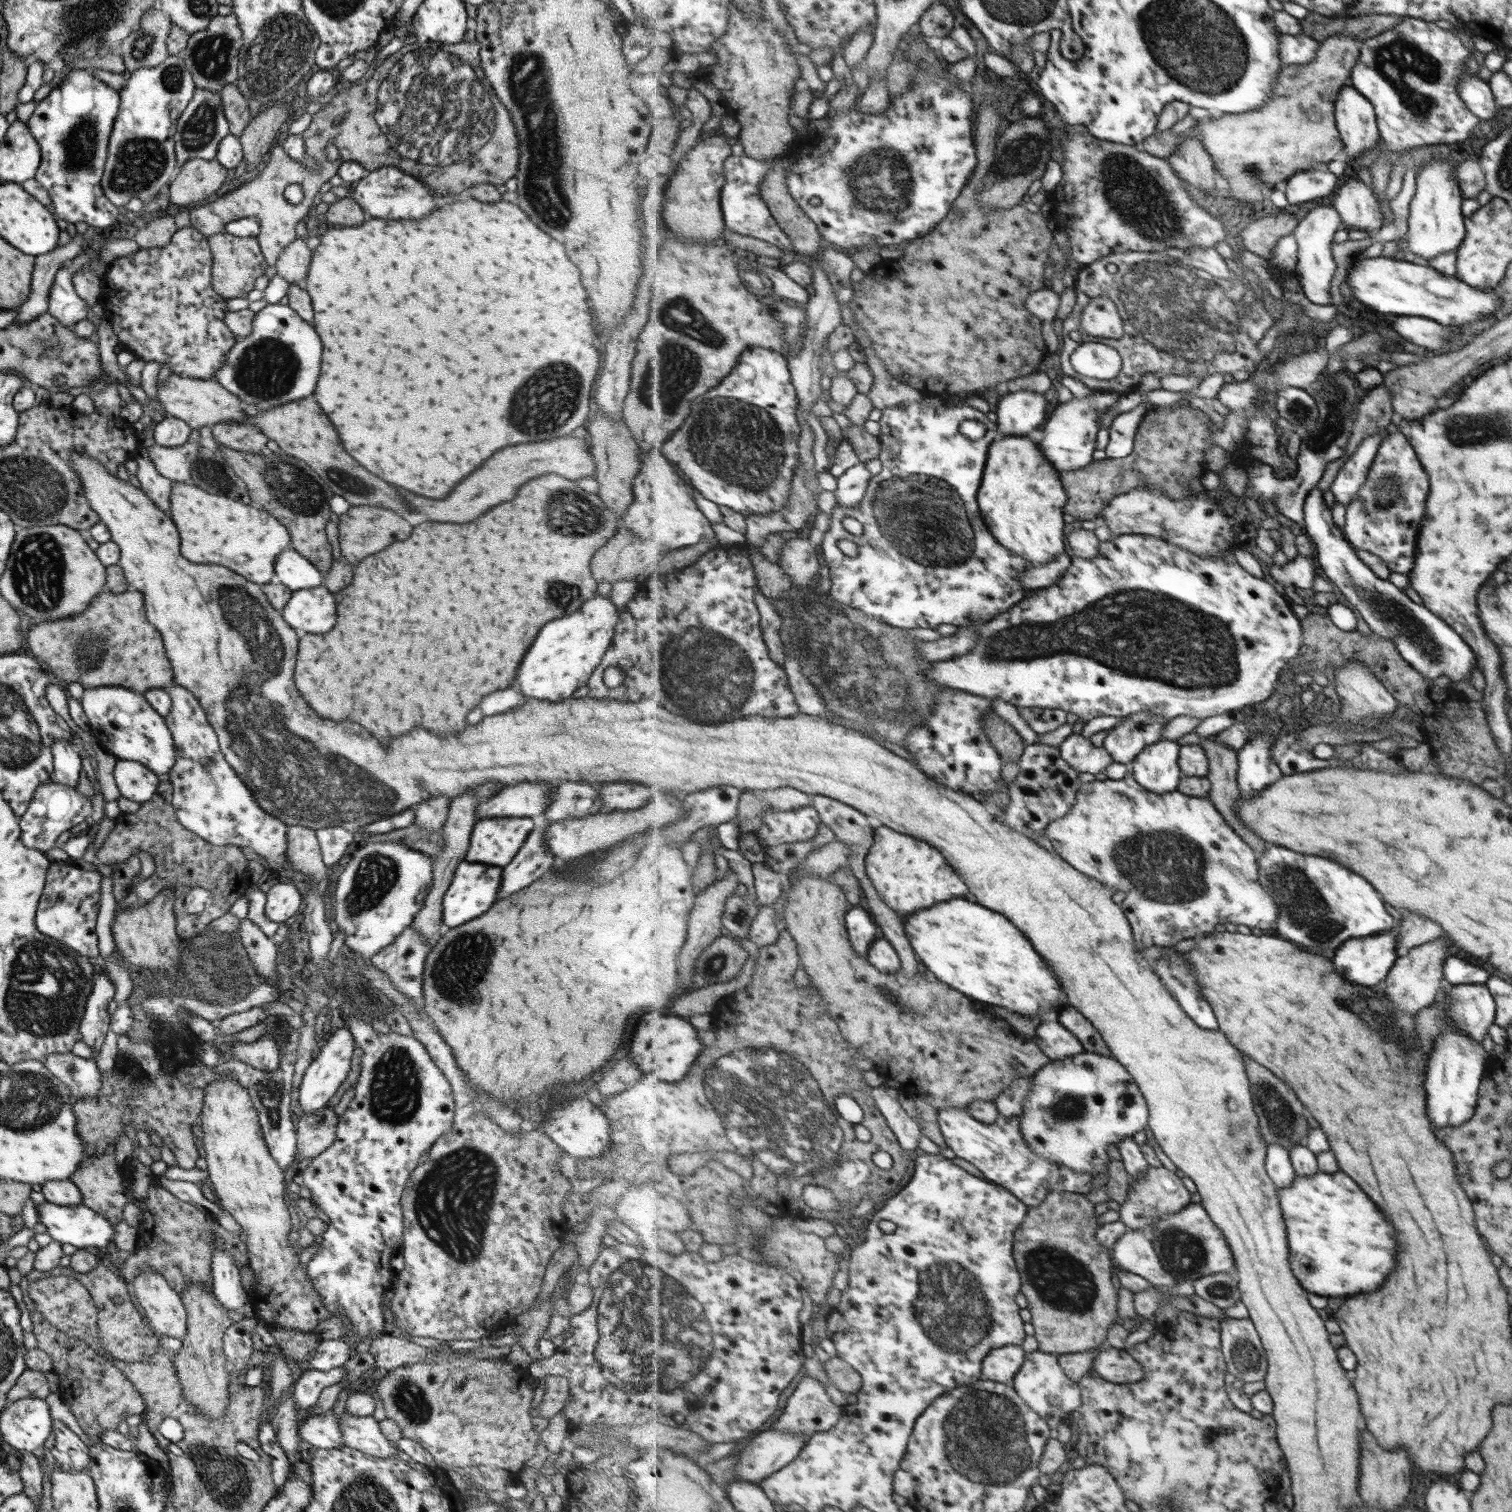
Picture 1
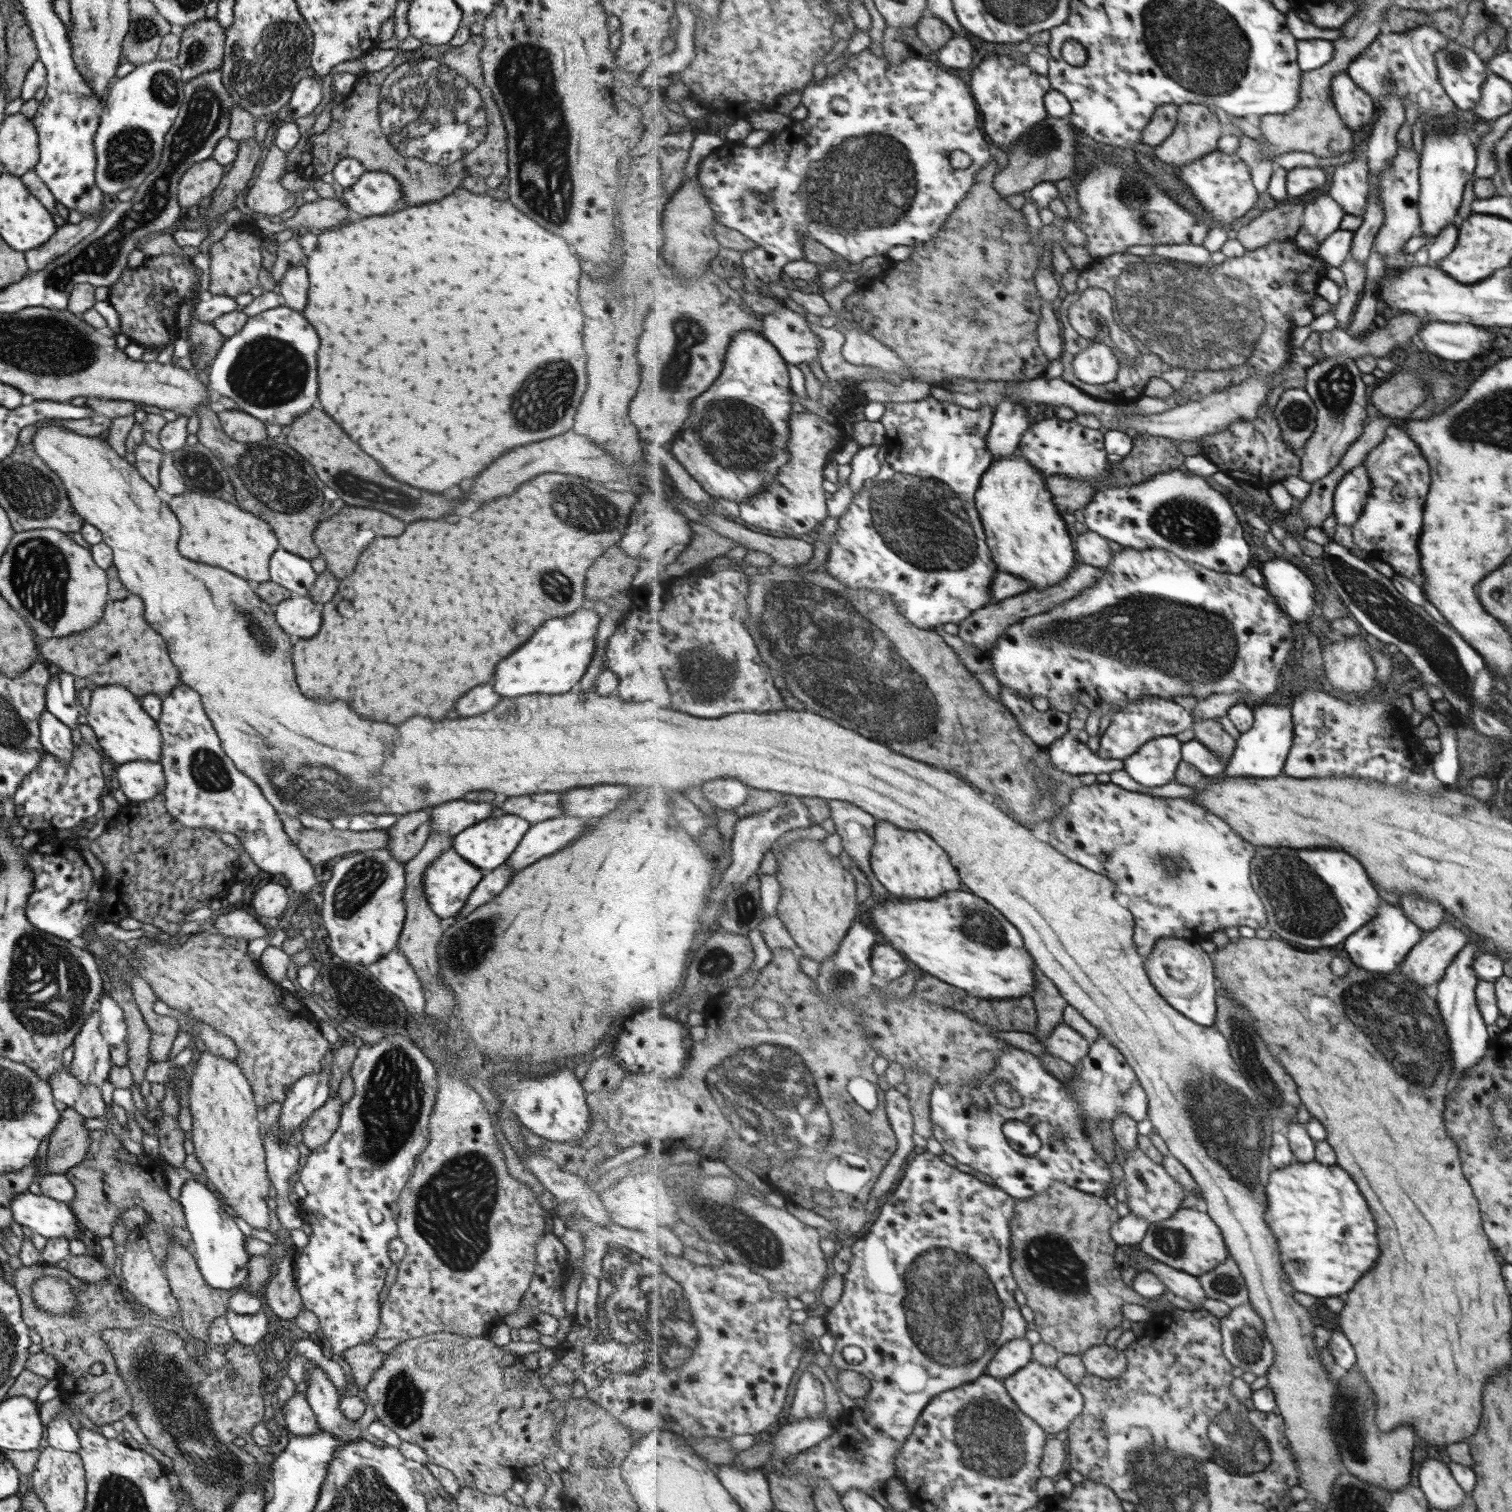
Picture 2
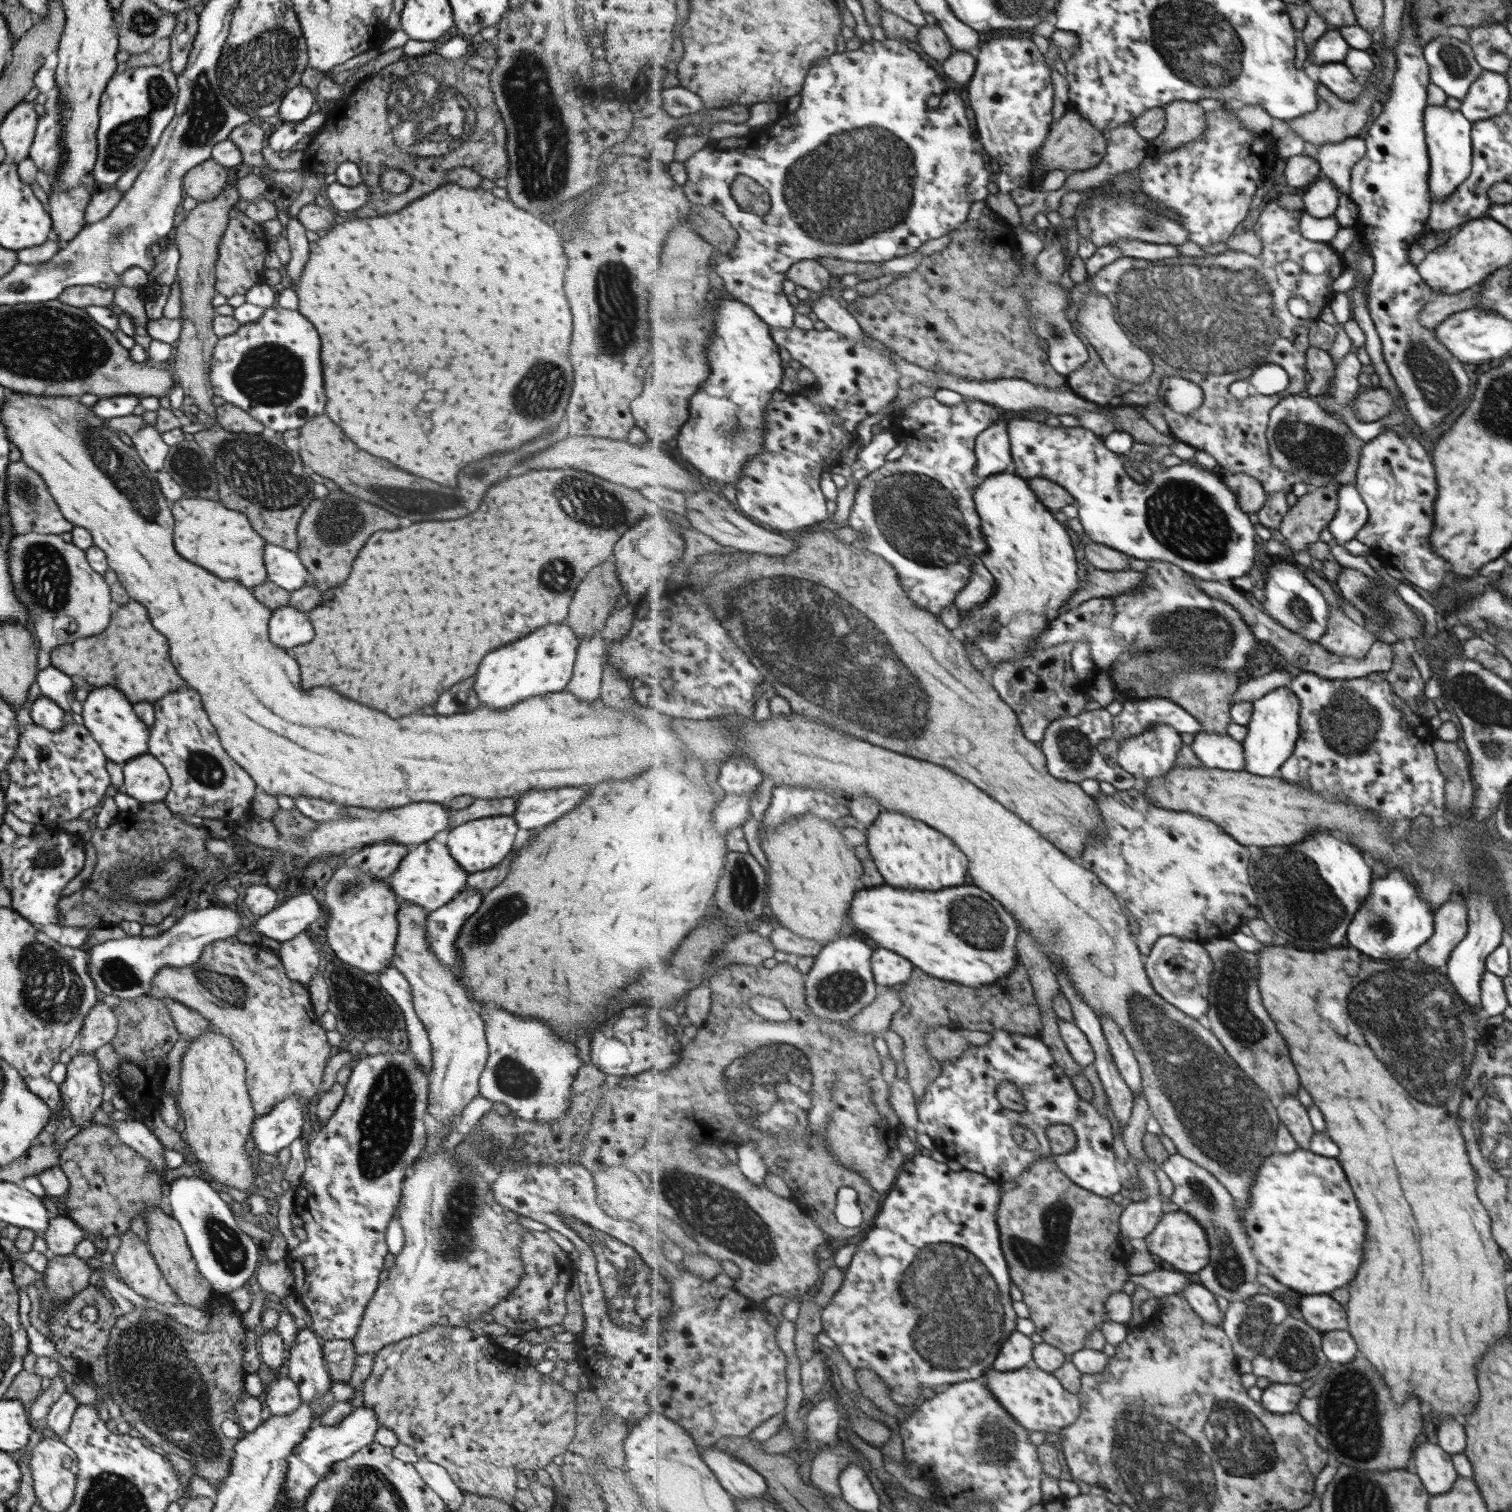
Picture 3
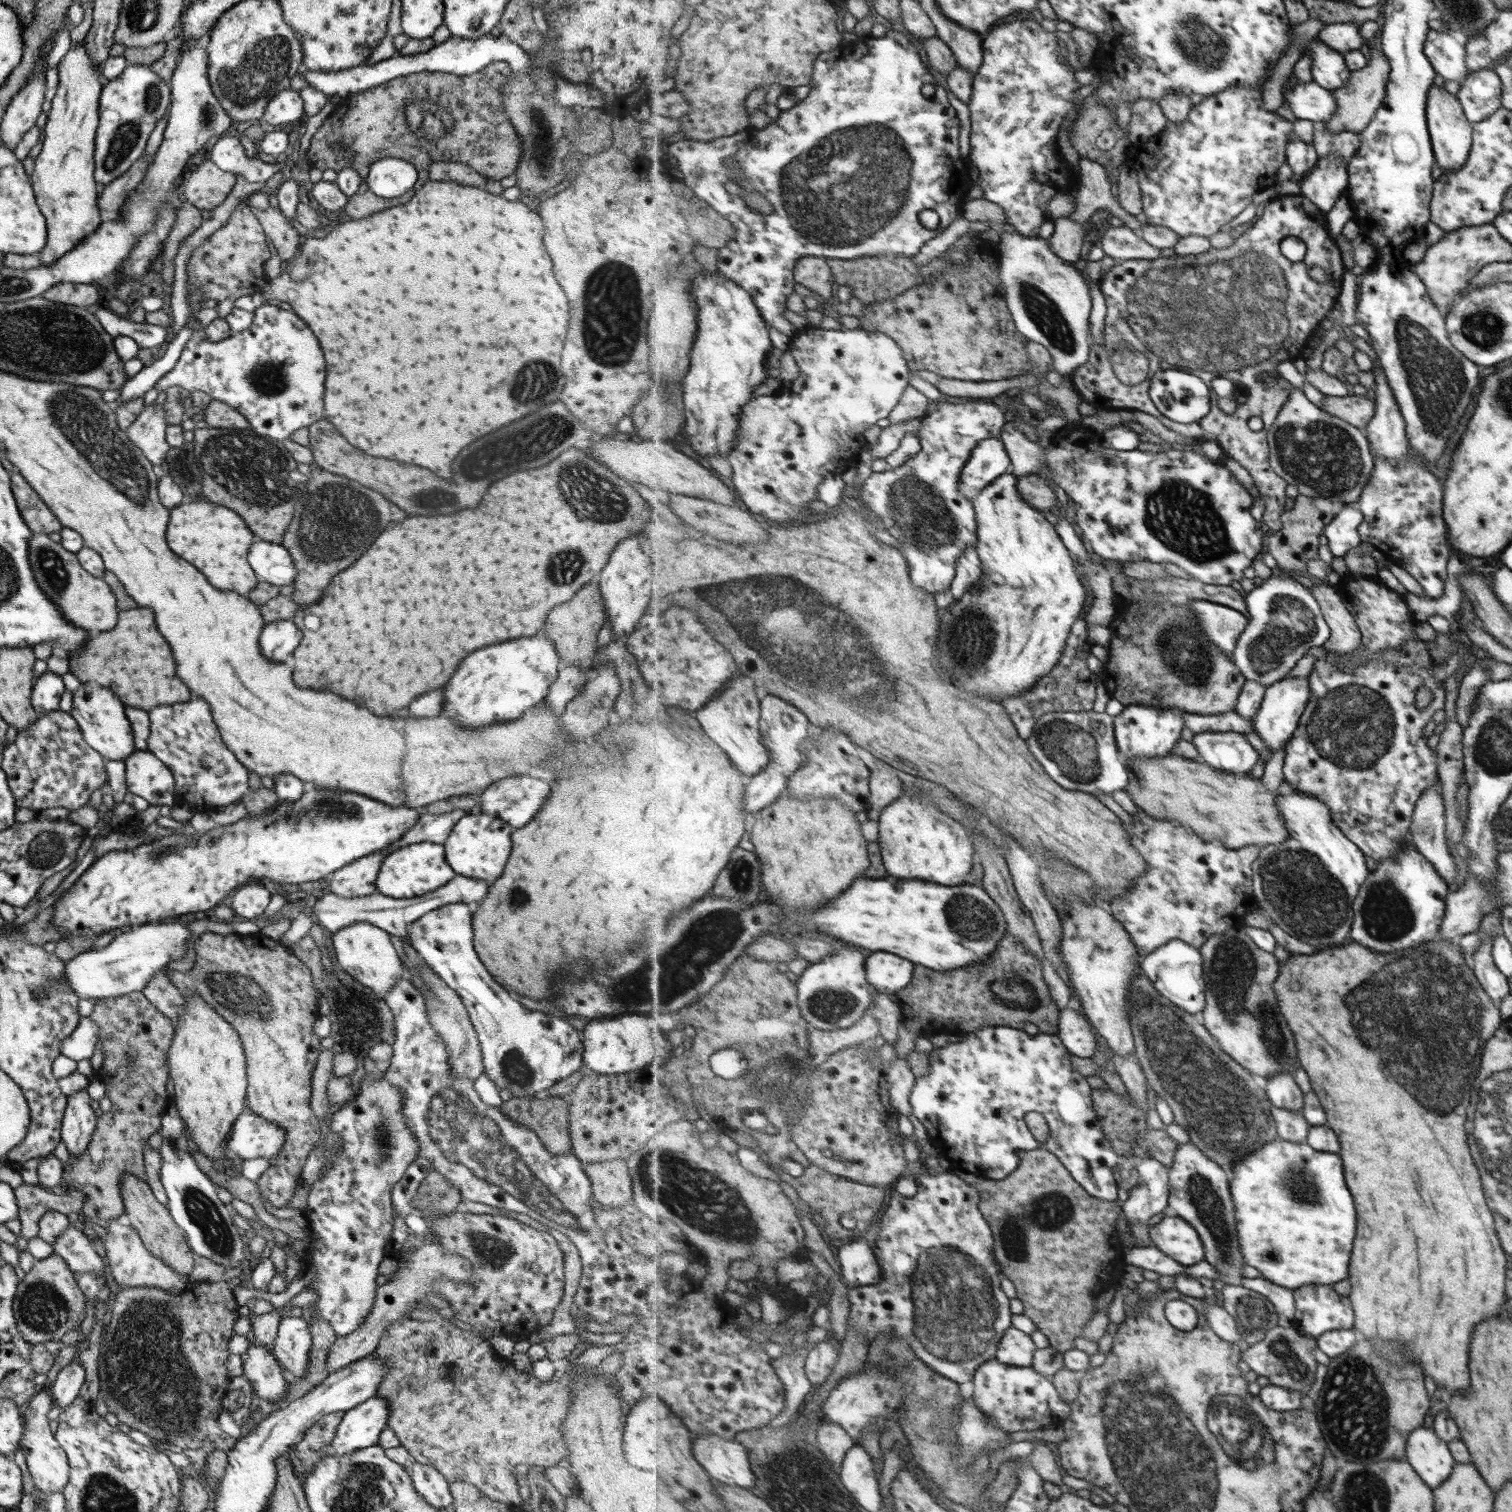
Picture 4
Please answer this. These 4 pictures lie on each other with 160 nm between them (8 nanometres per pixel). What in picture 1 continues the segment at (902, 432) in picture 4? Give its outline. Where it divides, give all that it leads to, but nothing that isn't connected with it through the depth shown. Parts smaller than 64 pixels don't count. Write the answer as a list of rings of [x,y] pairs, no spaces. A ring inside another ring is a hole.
[[[862,461],[854,468],[850,468],[846,474],[839,476],[839,489],[835,493],[839,506],[860,506],[868,494],[873,477],[873,472],[868,468],[867,462]]]

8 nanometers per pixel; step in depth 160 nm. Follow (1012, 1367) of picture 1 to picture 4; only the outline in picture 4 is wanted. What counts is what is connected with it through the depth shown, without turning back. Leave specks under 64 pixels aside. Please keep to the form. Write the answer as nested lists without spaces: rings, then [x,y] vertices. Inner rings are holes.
[[[1012,1327],[999,1346],[998,1358],[1007,1365],[1034,1367],[1038,1345],[1031,1334],[1020,1328]]]

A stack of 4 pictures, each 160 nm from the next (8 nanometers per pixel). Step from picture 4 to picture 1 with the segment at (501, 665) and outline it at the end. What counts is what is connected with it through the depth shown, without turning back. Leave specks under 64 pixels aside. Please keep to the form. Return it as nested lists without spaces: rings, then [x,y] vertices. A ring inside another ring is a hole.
[[[596,594],[570,616],[548,622],[538,632],[530,654],[524,654],[524,660],[516,674],[516,689],[530,699],[550,702],[560,702],[572,697],[579,686],[587,684],[600,664],[612,642],[618,619],[619,613],[613,601]]]

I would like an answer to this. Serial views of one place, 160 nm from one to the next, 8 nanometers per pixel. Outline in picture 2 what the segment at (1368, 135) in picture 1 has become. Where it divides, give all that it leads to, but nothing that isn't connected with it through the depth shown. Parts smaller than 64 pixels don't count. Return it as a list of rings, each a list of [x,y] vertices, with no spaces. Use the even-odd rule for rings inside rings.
[[[1340,72],[1339,75],[1334,76],[1331,91],[1340,116],[1343,116],[1353,131],[1377,118],[1378,105],[1375,100],[1364,92],[1364,89],[1360,88],[1347,72]]]

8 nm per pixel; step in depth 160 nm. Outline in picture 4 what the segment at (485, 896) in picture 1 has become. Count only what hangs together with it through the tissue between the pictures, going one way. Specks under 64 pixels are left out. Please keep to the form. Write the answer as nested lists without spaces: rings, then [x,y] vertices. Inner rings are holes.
[[[419,842],[409,844],[392,851],[384,857],[382,866],[378,871],[376,887],[382,893],[393,899],[409,899],[436,892],[444,887],[456,874],[446,862],[443,844],[433,842]]]

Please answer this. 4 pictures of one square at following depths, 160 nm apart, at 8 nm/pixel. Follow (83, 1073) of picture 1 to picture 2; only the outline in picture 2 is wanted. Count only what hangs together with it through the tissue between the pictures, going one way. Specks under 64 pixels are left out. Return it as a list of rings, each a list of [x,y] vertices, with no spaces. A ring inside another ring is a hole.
[[[69,1066],[59,1070],[50,1078],[52,1092],[56,1100],[75,1108],[85,1118],[104,1118],[106,1104],[101,1089],[93,1084],[85,1086],[69,1072]]]

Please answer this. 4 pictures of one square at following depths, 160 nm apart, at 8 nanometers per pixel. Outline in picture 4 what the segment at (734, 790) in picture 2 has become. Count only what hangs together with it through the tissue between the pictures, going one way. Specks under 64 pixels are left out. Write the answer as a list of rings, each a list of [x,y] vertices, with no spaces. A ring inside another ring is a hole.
[[[738,675],[730,682],[730,687],[715,696],[702,710],[696,712],[706,732],[732,758],[732,764],[751,780],[761,774],[771,764],[771,752],[762,744],[761,718],[762,697],[756,692],[756,684],[745,675]]]

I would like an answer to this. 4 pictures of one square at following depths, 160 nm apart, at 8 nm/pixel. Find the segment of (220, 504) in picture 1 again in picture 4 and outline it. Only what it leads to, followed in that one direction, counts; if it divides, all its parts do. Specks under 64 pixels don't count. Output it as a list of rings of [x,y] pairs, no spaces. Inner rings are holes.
[[[190,502],[170,510],[168,546],[186,562],[196,566],[214,588],[231,590],[242,595],[249,593],[257,584],[257,576],[248,562],[248,548],[256,540],[244,520],[230,508],[210,502]]]

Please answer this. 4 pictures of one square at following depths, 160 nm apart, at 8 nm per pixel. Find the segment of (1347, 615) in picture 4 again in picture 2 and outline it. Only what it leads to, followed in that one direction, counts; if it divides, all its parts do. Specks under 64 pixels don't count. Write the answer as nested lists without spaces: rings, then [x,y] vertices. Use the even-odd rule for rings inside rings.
[[[1364,634],[1342,637],[1341,640],[1332,640],[1323,647],[1323,667],[1326,678],[1338,690],[1338,692],[1356,692],[1366,694],[1374,690],[1374,678],[1376,678],[1376,666],[1372,662],[1372,656],[1366,650],[1366,638]]]

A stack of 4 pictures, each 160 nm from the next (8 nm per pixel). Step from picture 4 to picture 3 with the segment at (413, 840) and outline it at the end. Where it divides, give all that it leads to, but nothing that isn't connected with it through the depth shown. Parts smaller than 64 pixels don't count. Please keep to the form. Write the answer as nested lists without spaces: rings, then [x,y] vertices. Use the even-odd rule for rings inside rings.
[[[513,797],[495,799],[475,799],[468,808],[452,811],[450,827],[458,827],[470,820],[480,820],[490,816],[514,816],[516,803]]]

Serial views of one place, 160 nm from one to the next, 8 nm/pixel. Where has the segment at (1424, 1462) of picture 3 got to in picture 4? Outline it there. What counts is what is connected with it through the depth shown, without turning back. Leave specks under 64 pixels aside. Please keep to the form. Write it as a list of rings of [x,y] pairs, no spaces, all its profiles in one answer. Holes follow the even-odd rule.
[[[1416,1428],[1408,1440],[1406,1460],[1432,1489],[1446,1482],[1455,1468],[1448,1445],[1434,1428]]]

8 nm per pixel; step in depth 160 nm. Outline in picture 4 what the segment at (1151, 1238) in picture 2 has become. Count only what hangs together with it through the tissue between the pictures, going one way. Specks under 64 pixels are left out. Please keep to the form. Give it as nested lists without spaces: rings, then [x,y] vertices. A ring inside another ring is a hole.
[[[1180,1215],[1164,1217],[1151,1228],[1154,1246],[1186,1267],[1207,1261],[1207,1246],[1199,1229]]]

